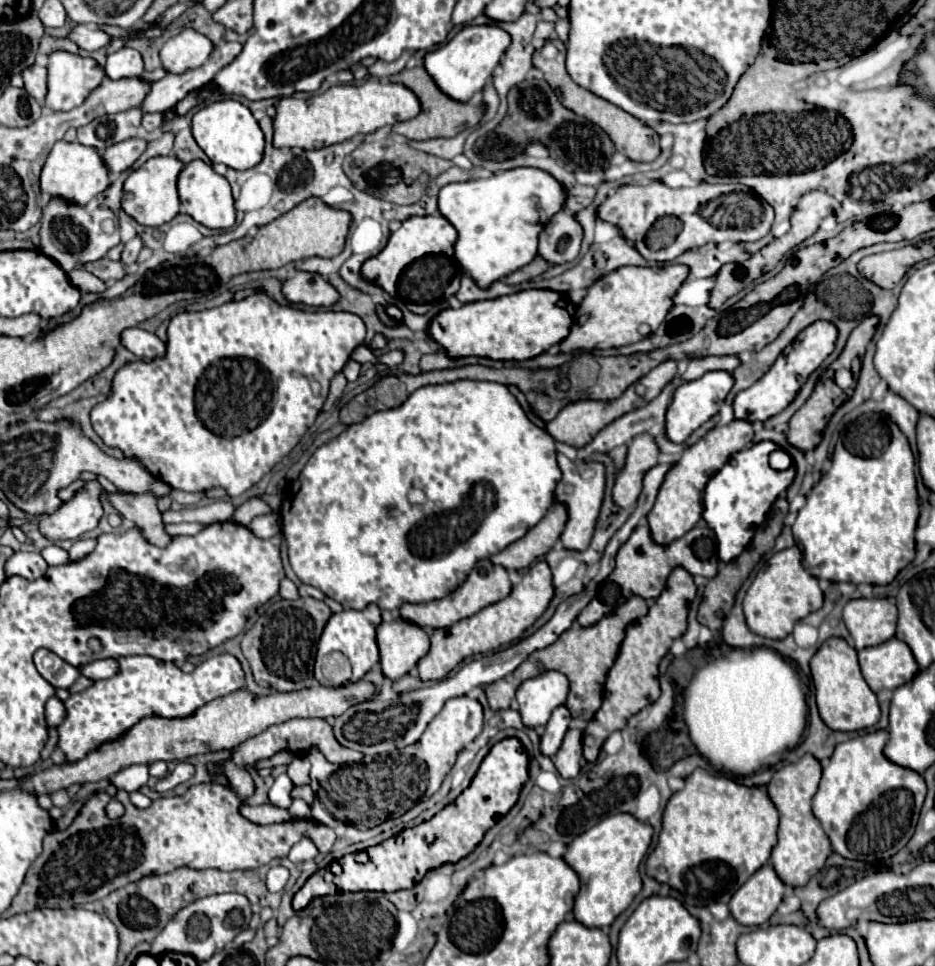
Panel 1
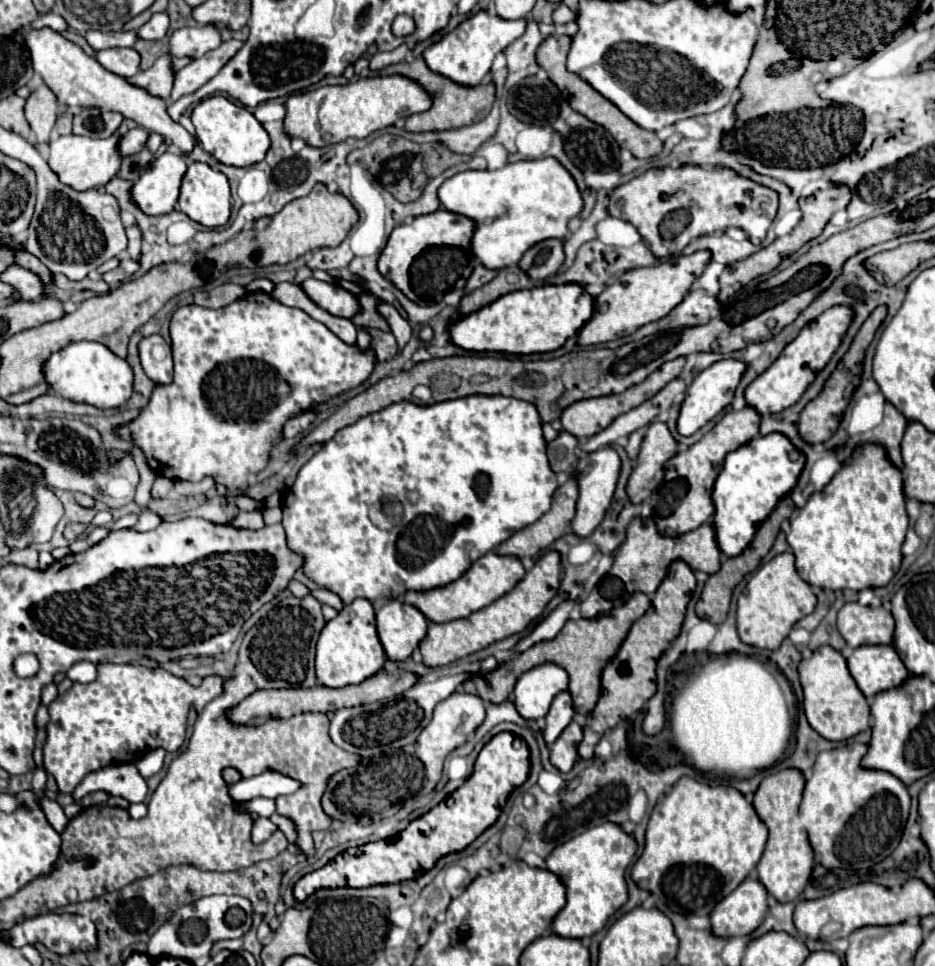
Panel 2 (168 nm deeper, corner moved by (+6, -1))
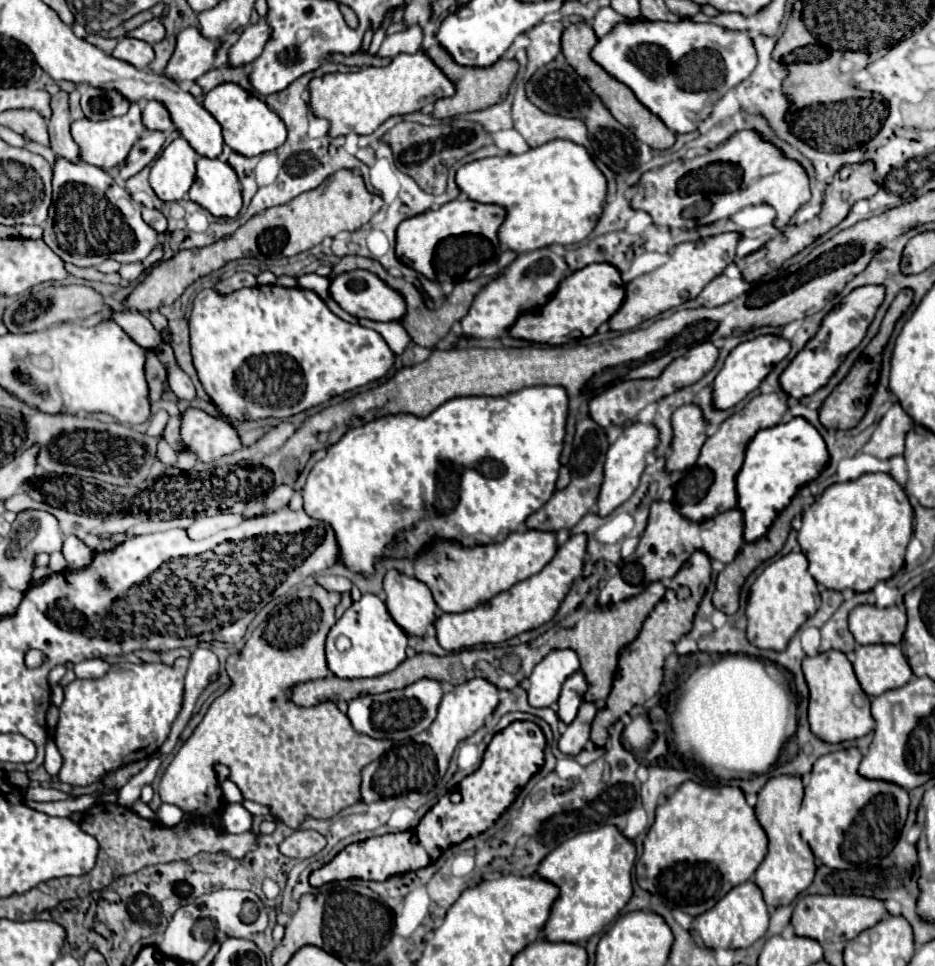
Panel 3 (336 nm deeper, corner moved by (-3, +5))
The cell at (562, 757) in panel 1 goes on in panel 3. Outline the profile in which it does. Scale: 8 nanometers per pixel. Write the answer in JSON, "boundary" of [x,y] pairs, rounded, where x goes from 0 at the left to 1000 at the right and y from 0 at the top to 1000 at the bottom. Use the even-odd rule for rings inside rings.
{"boundary":[[[622,727],[616,745],[603,756],[597,766],[599,778],[607,783],[618,783],[625,776],[625,770],[631,766],[631,749],[637,741],[637,731],[633,727]]]}

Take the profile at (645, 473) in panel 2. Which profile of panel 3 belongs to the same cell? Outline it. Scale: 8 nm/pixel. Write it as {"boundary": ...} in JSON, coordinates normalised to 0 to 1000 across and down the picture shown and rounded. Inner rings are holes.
{"boundary":[[[742,418],[727,420],[719,429],[719,458],[717,470],[712,472],[710,487],[714,491],[727,489],[744,480],[749,464],[755,455],[755,437],[751,435],[751,427]]]}

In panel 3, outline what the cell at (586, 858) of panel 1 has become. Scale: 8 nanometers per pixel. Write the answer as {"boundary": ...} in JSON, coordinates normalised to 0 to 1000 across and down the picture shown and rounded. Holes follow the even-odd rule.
{"boundary":[[[655,853],[622,861],[593,878],[573,903],[599,919],[599,928],[582,959],[582,971],[590,975],[627,975],[631,969],[644,965],[676,930],[678,890],[678,874]]]}

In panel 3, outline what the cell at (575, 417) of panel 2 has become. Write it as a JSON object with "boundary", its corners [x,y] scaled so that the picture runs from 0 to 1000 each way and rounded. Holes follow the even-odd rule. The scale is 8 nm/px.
{"boundary":[[[753,354],[753,356],[747,356],[744,360],[738,360],[732,369],[719,373],[719,377],[714,377],[714,381],[710,381],[710,385],[704,389],[704,391],[697,392],[684,392],[684,393],[670,393],[670,395],[663,395],[650,404],[646,404],[642,410],[633,412],[633,416],[629,418],[629,424],[631,424],[631,433],[642,439],[644,443],[655,443],[655,441],[667,441],[667,439],[674,439],[680,435],[682,427],[693,420],[695,416],[702,416],[714,408],[719,408],[721,404],[727,404],[727,402],[734,402],[742,395],[747,395],[766,375],[768,371],[768,362],[761,354]]]}

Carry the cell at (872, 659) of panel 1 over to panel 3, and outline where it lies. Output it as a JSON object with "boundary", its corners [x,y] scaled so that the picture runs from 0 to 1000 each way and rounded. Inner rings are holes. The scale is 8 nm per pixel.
{"boundary":[[[956,667],[916,669],[913,696],[928,720],[941,720],[948,714],[963,712],[975,702],[975,692],[965,671]]]}

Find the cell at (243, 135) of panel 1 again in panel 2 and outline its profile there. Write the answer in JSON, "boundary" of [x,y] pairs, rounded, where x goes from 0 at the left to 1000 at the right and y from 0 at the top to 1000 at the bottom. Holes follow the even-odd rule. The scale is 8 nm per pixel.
{"boundary":[[[224,99],[215,104],[204,118],[204,126],[209,130],[211,145],[219,157],[230,161],[234,168],[245,172],[271,172],[279,168],[290,151],[286,135],[279,130],[279,126],[258,108],[241,101],[241,99]]]}

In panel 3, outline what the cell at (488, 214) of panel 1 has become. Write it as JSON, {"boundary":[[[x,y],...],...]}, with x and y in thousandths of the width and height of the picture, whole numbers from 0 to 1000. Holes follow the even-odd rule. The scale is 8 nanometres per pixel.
{"boundary":[[[590,145],[575,153],[567,153],[554,161],[528,161],[501,168],[488,178],[490,195],[507,209],[513,211],[533,211],[541,215],[539,232],[533,236],[533,248],[537,255],[545,257],[552,263],[575,259],[588,253],[616,253],[625,248],[637,234],[637,228],[644,219],[644,209],[648,203],[648,184],[633,168],[625,151],[618,151],[610,145]]]}

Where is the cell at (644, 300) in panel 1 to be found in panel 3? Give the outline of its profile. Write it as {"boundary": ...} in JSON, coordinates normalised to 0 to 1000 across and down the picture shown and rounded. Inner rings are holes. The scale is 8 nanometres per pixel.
{"boundary":[[[779,240],[779,242],[768,242],[768,244],[747,248],[747,253],[744,251],[725,253],[719,259],[712,273],[708,273],[706,277],[702,277],[693,284],[687,284],[670,294],[667,315],[650,331],[652,342],[659,342],[659,344],[676,342],[682,335],[687,335],[687,333],[691,333],[691,331],[695,331],[695,329],[699,329],[717,319],[727,317],[738,308],[744,308],[751,302],[751,298],[761,288],[772,284],[772,280],[781,273],[781,263],[783,263],[783,271],[785,271],[789,248],[791,248],[791,244],[787,240]]]}

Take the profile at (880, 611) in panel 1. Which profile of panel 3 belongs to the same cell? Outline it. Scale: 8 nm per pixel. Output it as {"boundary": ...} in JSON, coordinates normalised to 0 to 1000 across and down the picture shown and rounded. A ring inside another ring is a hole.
{"boundary":[[[920,625],[909,634],[907,646],[918,667],[963,667],[969,652],[969,634],[958,627],[939,629],[933,625]]]}

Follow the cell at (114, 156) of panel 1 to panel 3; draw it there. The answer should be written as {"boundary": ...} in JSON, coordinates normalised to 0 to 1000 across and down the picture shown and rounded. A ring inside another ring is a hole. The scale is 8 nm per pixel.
{"boundary":[[[158,106],[156,112],[152,114],[152,126],[158,135],[173,135],[173,137],[184,137],[186,128],[182,124],[180,114],[171,106]]]}

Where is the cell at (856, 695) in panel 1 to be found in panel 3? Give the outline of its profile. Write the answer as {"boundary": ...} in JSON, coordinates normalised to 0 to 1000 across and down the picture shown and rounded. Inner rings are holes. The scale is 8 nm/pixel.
{"boundary":[[[879,675],[871,681],[858,683],[858,694],[866,712],[866,731],[864,731],[864,747],[868,758],[883,768],[903,768],[926,762],[937,745],[930,737],[930,723],[920,712],[916,704],[913,692],[903,675]]]}

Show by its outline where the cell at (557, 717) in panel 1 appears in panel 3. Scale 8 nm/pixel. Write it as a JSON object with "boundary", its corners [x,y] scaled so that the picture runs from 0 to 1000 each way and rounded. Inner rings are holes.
{"boundary":[[[614,696],[601,710],[601,716],[599,716],[599,723],[597,723],[597,741],[603,749],[610,749],[616,739],[618,739],[618,733],[622,729],[622,720],[618,716],[627,716],[627,704],[625,704],[625,698],[622,696]]]}

